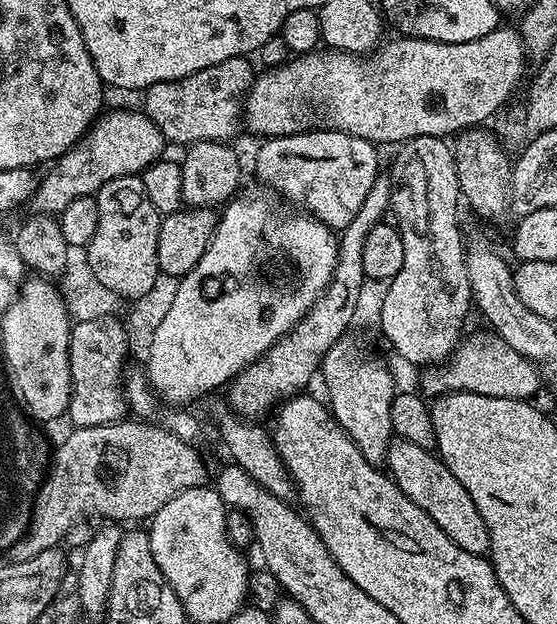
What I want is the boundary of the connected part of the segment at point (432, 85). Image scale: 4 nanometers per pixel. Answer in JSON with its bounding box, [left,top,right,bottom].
[245,25,528,145]

